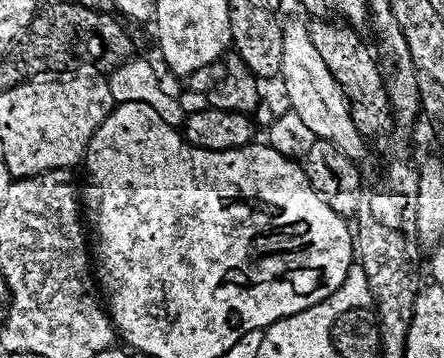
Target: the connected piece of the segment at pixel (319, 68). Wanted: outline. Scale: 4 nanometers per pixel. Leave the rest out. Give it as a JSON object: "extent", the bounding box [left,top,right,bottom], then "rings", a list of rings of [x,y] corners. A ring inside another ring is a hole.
{"extent":[282,20,365,161],"rings":[[[294,20],[290,23],[287,21],[283,25],[282,58],[284,59],[282,81],[284,80],[284,92],[292,103],[289,104],[291,111],[299,112],[302,122],[306,122],[306,126],[310,126],[310,130],[318,138],[329,140],[352,160],[363,161],[365,137],[361,136],[354,126],[352,111],[348,109],[348,100],[338,86],[334,74],[330,74],[322,54],[318,53],[317,47],[310,39],[308,24],[305,21]],[[312,88],[320,88],[316,92],[317,98],[320,99],[317,104],[311,104]],[[327,96],[332,99],[333,105],[324,101]]]}

